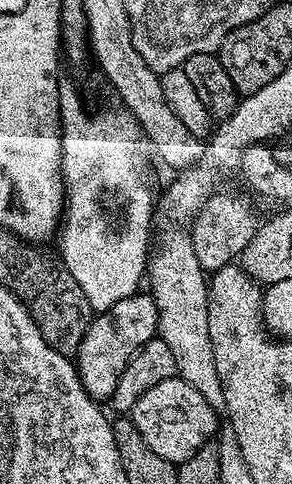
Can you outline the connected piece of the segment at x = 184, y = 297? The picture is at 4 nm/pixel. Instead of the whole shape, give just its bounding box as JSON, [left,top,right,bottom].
[150,236,224,409]

